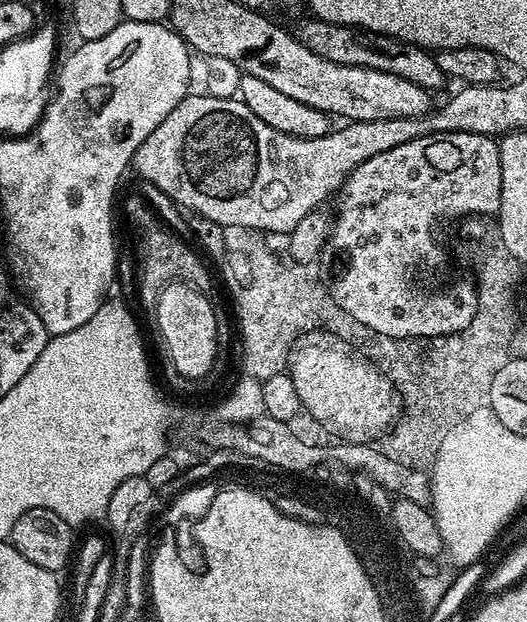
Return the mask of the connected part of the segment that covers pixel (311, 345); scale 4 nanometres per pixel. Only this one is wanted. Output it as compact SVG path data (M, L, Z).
M315 333L315 337L304 337L301 334L285 354L285 358L285 372L297 389L300 403L307 401L309 413L319 420L322 428L336 432L340 442L344 443L347 439L367 441L375 437L375 433L379 433L379 429L383 429L383 425L387 425L387 421L395 417L395 409L399 409L399 397L391 393L391 385L387 385L387 381L383 381L383 377L379 377L379 373L375 373L371 365L363 365L363 361L359 361L359 357L351 353L351 349L343 349L343 345L335 341L335 337L319 337L319 333Z

